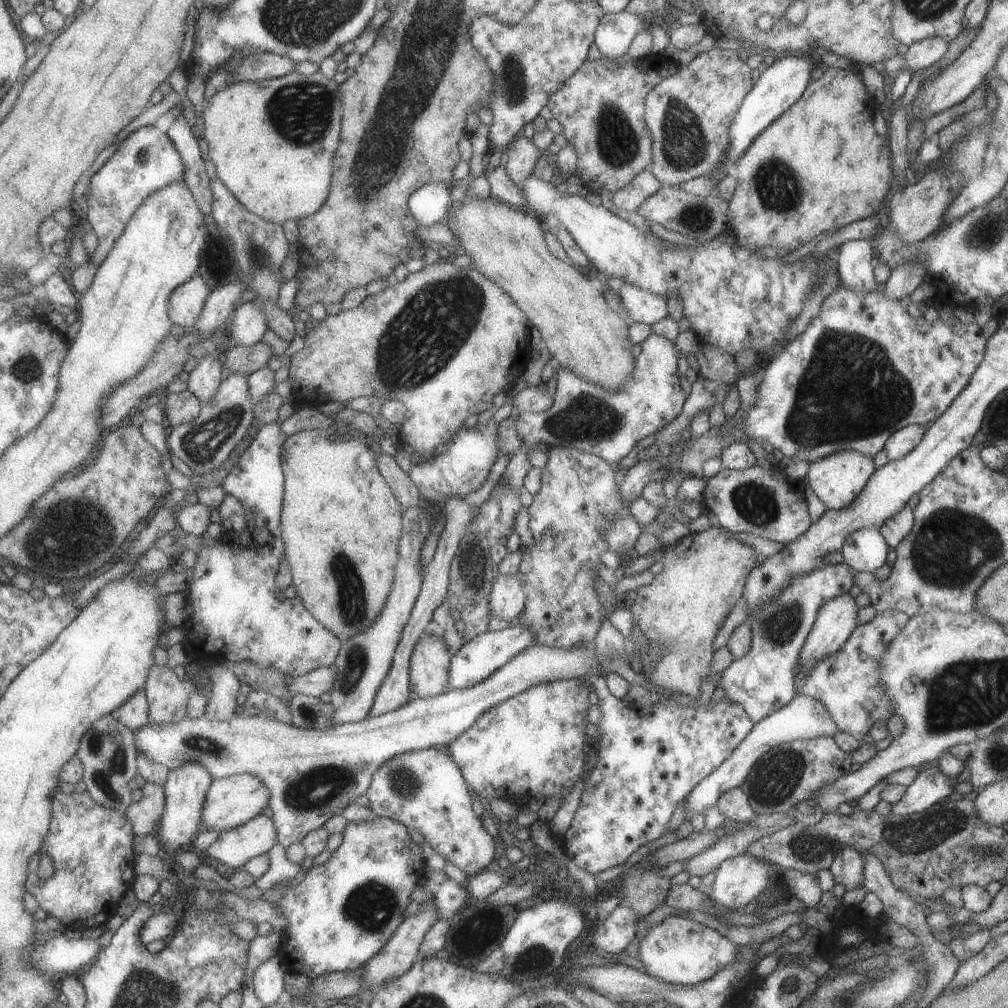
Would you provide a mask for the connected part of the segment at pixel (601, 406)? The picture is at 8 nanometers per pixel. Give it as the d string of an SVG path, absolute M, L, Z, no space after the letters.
M654 332L641 346L642 351L635 358L635 371L617 391L592 384L572 369L560 366L555 405L541 413L521 413L516 419L525 443L532 448L541 447L545 442L552 448L578 449L612 464L620 462L640 440L674 420L686 400L678 375L677 346Z

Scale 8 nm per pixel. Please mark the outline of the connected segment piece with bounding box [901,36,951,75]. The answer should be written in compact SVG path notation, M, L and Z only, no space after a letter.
M933 36L911 44L903 55L901 70L911 70L913 75L917 70L931 66L946 54L950 43L944 37Z

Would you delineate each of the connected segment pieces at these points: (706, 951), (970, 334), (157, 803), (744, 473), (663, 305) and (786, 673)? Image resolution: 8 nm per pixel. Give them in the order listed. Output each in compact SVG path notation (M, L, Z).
M669 915L649 930L639 944L636 958L639 960L640 969L657 979L690 986L711 979L726 964L738 960L738 946L715 929Z
M840 284L833 293L824 299L820 314L810 321L808 328L800 336L793 338L777 357L764 365L765 373L758 387L756 402L747 410L745 419L741 421L739 427L747 440L749 438L759 442L766 440L774 448L778 448L784 456L806 460L809 463L823 456L847 450L858 451L874 458L878 452L885 448L886 441L892 433L908 425L923 425L934 422L944 414L954 399L966 388L979 364L982 364L986 345L987 338L977 323L968 324L958 320L946 322L940 319L932 324L923 317L912 318L906 309L906 303L890 300L880 290L862 294Z
M147 783L143 798L135 802L128 812L128 818L135 825L137 835L155 835L158 822L164 818L167 809L167 792L165 786Z
M758 466L740 470L722 468L715 476L707 478L702 504L732 533L744 532L787 545L811 525L805 485L802 479L788 477L777 466L770 469Z
M626 283L621 286L618 294L621 306L635 323L653 325L668 317L667 300L664 297Z
M844 561L812 572L802 572L800 576L794 576L774 600L760 604L760 608L749 615L752 629L750 652L732 661L722 672L722 678L714 684L718 688L725 688L729 698L742 704L755 724L786 706L795 697L794 666L801 656L818 610L829 600L849 593L854 586L854 572L854 568Z

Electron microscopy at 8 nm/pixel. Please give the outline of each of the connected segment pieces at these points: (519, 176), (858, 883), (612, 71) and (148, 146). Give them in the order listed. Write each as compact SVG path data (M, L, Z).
M518 136L509 146L507 153L510 160L505 171L510 173L514 182L522 186L529 178L532 178L543 151L533 139Z
M852 846L842 848L834 862L830 866L830 870L834 876L834 880L838 884L846 886L847 890L864 887L862 856Z
M624 55L623 59L622 62L587 59L576 74L552 96L549 104L554 117L564 126L563 133L568 144L576 149L577 172L583 180L585 189L592 193L600 194L602 188L614 193L619 191L644 169L650 168L653 161L653 136L644 118L645 100L652 88L672 74L666 66L672 64L672 60L664 60L662 56L634 60L628 55Z
M146 125L122 141L112 158L92 176L88 223L100 238L100 245L94 253L96 264L100 267L110 256L117 240L124 236L131 220L148 198L182 181L188 182L186 163L169 133L162 132L158 126Z

